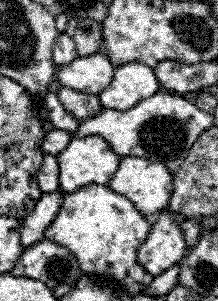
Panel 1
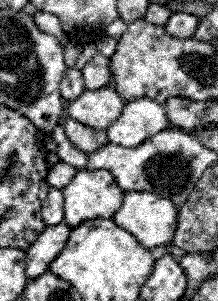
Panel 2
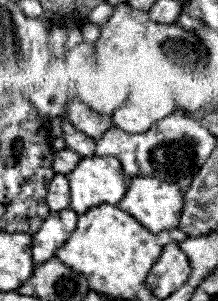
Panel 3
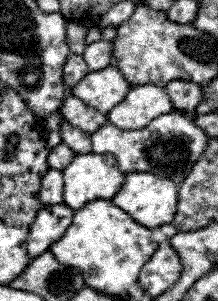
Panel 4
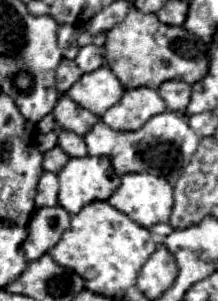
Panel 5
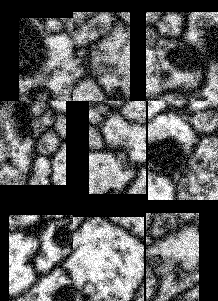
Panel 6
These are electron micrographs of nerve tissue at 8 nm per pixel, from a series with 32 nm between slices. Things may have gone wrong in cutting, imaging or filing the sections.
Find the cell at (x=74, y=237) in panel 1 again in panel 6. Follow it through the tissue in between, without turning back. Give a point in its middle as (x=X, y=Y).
(x=107, y=264)

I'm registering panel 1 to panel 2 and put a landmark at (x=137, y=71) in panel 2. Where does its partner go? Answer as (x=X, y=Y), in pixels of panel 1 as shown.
(x=128, y=36)

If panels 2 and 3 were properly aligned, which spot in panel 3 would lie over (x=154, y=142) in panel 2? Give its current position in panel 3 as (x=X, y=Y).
(x=159, y=128)

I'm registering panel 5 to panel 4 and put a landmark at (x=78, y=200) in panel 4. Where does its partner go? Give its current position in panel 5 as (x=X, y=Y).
(x=74, y=203)

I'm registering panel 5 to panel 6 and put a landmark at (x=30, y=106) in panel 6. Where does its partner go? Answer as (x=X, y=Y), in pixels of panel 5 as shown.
(x=37, y=122)

